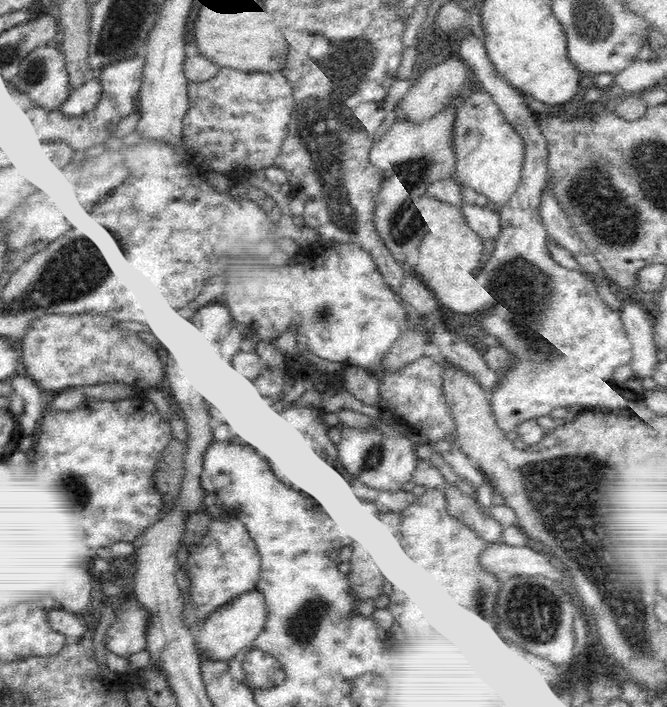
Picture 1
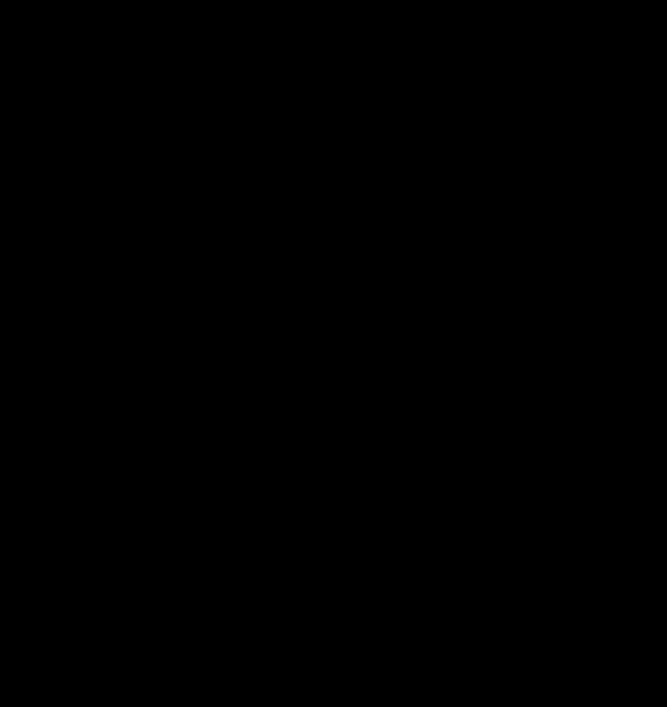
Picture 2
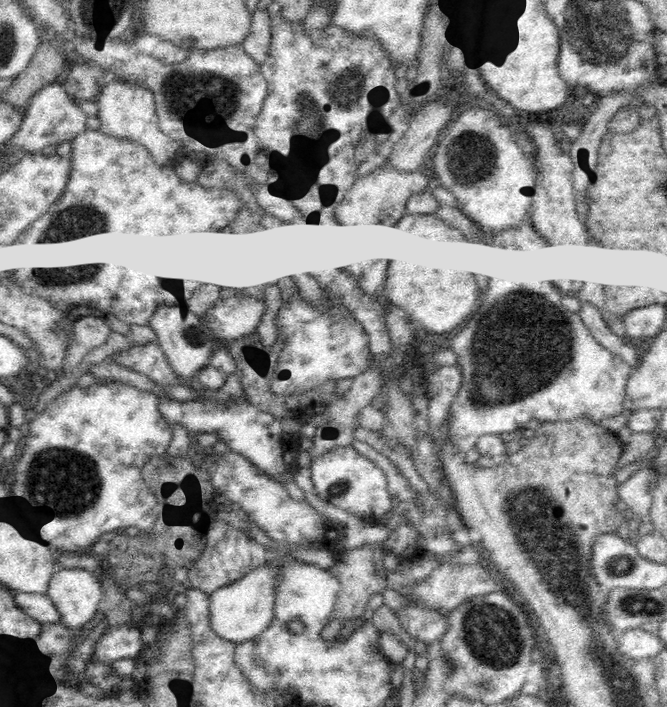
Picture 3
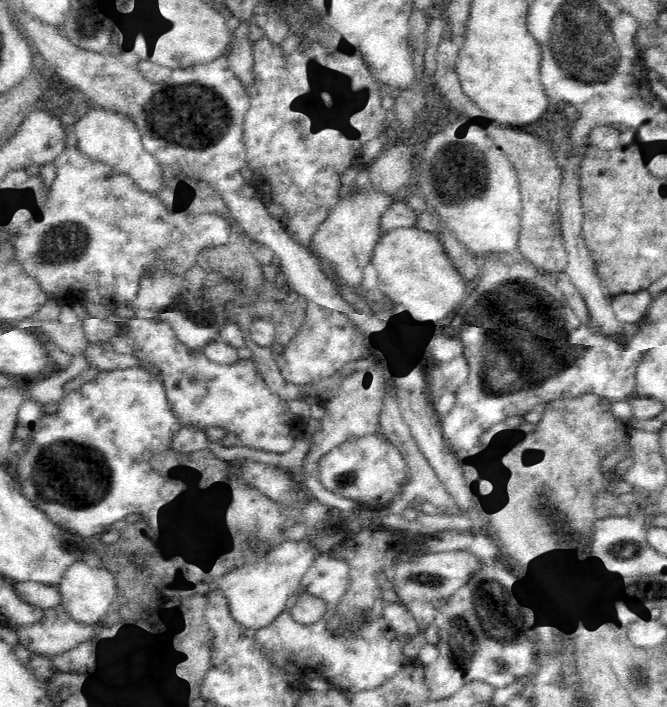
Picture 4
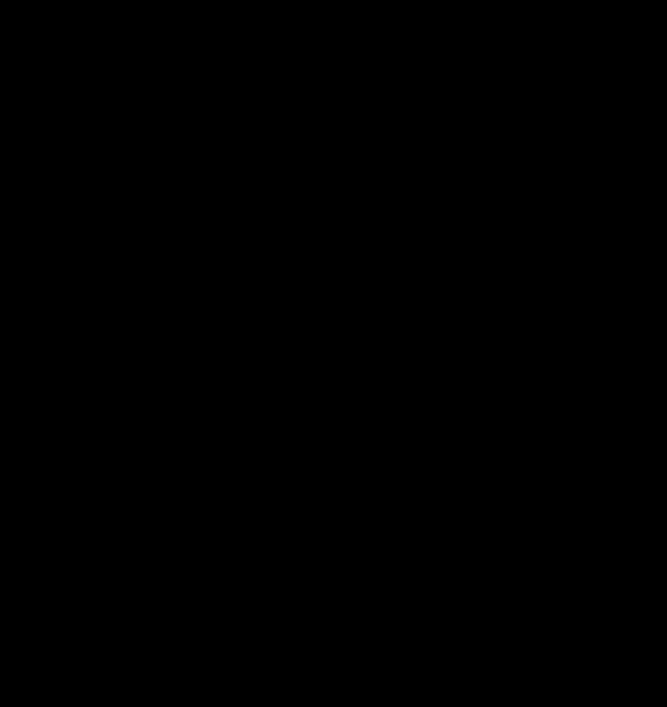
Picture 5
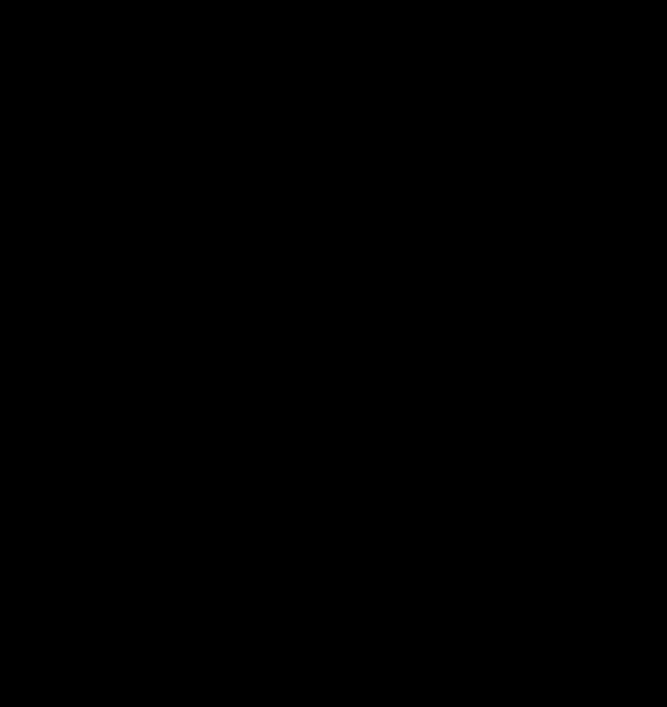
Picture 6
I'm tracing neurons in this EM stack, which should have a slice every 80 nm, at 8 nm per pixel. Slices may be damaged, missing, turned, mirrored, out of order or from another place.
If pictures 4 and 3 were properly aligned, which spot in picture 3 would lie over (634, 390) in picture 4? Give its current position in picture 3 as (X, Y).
(621, 406)

